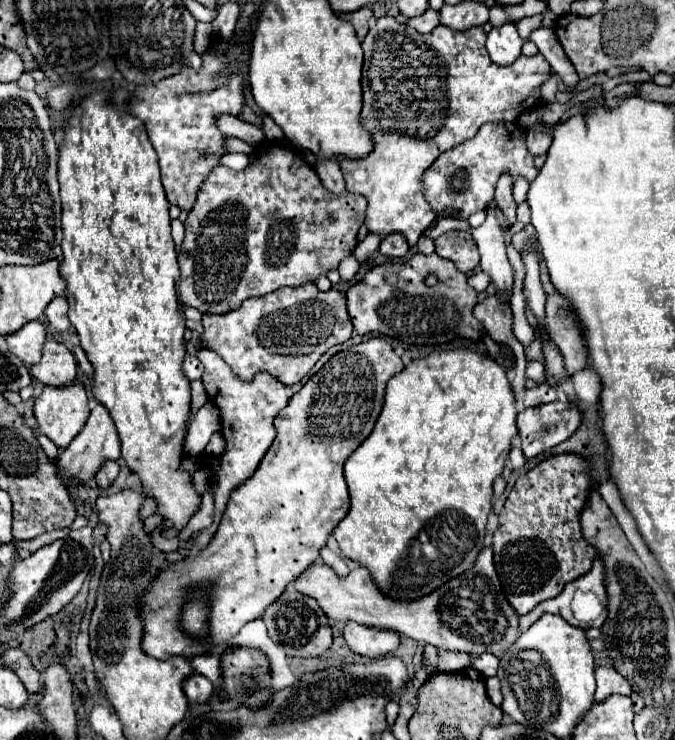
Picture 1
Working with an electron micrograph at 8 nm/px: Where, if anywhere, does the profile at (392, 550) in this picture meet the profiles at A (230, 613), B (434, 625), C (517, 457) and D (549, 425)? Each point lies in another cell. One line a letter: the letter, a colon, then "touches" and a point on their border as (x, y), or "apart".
A: touches (356, 448)
B: touches (416, 597)
C: touches (510, 451)
D: touches (516, 426)

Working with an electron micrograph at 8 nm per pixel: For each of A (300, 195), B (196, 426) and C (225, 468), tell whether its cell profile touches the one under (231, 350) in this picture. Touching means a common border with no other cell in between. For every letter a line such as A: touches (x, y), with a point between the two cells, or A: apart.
A: touches (257, 296)
B: apart
C: touches (236, 375)

